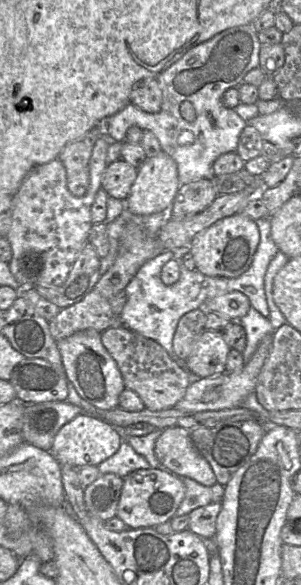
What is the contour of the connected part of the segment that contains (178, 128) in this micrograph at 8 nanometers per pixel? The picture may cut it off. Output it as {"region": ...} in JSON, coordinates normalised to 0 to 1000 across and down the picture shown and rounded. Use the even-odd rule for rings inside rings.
{"region":[[[837,41],[771,46],[718,58],[631,84],[522,132],[542,161],[525,193],[492,193],[425,176],[352,205],[342,227],[365,241],[412,243],[419,224],[435,215],[495,222],[528,239],[538,258],[588,279],[598,316],[704,304],[708,279],[731,265],[787,256],[797,229],[821,214],[777,186],[741,179],[738,164],[761,150],[791,149],[811,130],[860,113],[867,77]],[[615,174],[645,185],[648,202],[638,207],[601,195]]]}

